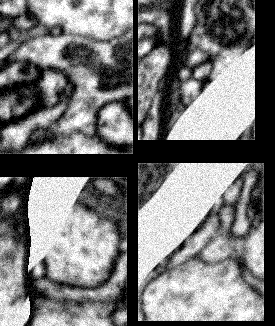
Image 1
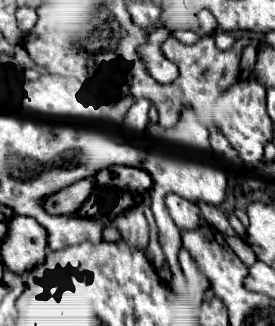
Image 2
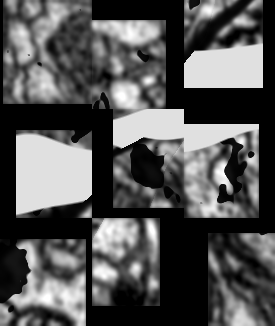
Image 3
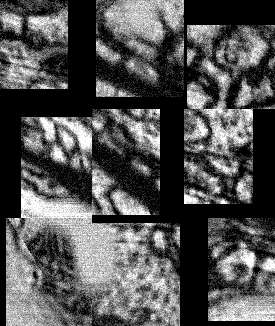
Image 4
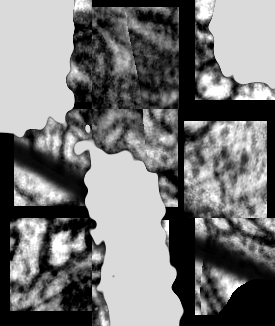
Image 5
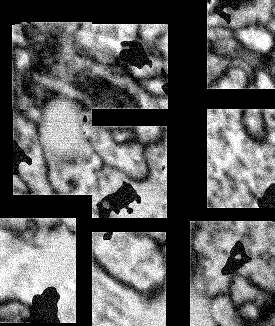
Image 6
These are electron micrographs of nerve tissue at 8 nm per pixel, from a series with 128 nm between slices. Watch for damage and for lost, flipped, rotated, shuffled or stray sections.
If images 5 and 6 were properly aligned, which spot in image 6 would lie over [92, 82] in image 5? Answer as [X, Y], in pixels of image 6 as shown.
[64, 79]

